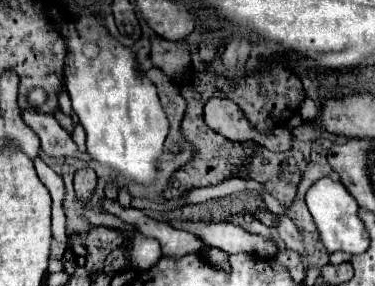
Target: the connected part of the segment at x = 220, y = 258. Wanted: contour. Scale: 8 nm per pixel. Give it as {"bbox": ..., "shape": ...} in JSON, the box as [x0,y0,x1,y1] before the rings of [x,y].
{"bbox":[201,245,231,269],"shape":[[[203,245],[203,247],[201,247],[201,253],[207,255],[207,257],[211,259],[211,263],[215,263],[219,269],[231,269],[231,265],[229,265],[229,261],[227,261],[229,255],[227,255],[225,251],[221,251],[221,249],[211,249],[211,247]]]}

